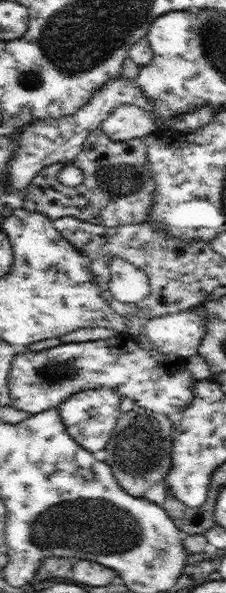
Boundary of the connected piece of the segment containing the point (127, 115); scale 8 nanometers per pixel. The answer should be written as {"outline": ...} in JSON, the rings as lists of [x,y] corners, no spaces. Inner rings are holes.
{"outline":[[[123,104],[113,109],[100,129],[116,142],[143,139],[158,130],[149,112],[131,104]]]}

